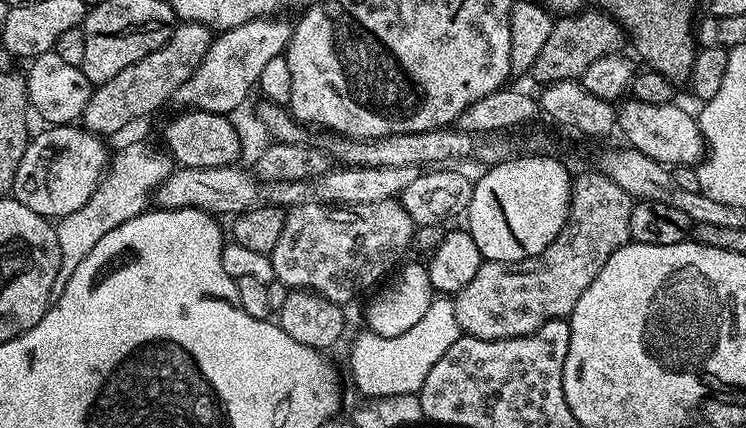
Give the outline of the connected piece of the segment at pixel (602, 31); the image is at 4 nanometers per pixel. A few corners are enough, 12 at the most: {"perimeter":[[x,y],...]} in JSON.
{"perimeter":[[599,10],[564,14],[534,58],[541,85],[579,81],[626,33]]}

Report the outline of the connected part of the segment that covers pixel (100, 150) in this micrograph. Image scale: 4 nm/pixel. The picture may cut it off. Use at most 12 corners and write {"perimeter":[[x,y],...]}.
{"perimeter":[[74,124],[29,139],[11,195],[40,216],[82,208],[109,165]]}

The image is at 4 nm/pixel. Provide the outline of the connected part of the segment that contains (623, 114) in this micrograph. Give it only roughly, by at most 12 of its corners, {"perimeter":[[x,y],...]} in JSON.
{"perimeter":[[628,98],[618,132],[665,166],[706,152],[697,117],[676,102]]}

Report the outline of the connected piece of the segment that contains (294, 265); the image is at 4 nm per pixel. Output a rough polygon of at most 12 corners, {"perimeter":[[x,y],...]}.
{"perimeter":[[396,198],[287,209],[276,279],[348,306],[409,251]]}

